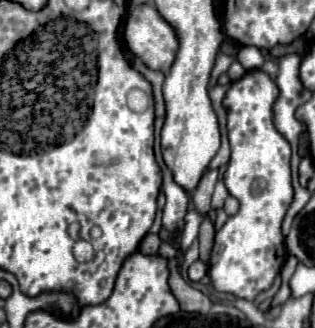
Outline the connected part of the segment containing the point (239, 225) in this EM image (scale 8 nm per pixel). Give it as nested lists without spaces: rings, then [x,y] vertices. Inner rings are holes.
[[[254,70],[248,72],[244,78],[238,82],[232,82],[224,106],[228,108],[228,140],[232,148],[232,158],[230,166],[224,174],[224,182],[228,192],[238,198],[240,208],[234,216],[226,220],[226,224],[216,232],[212,256],[208,262],[208,276],[212,280],[212,286],[218,292],[228,292],[228,294],[240,294],[240,296],[256,296],[264,290],[268,290],[278,276],[280,268],[284,266],[288,252],[284,246],[284,236],[282,236],[282,220],[286,216],[288,206],[294,200],[294,188],[292,188],[292,174],[290,174],[290,142],[282,138],[282,134],[274,126],[272,118],[272,108],[274,102],[278,100],[278,86],[272,82],[264,72]]]

